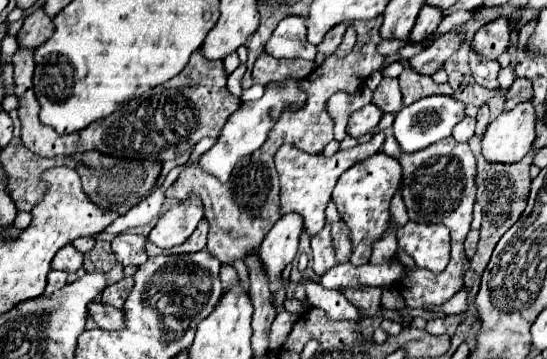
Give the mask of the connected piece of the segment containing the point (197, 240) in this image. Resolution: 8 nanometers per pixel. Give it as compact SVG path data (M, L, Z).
M202 219L200 225L196 227L196 231L188 237L188 241L182 243L182 245L178 245L178 247L172 247L172 249L168 251L168 255L170 255L170 253L172 253L172 255L176 255L176 253L194 253L194 251L206 249L206 235L208 235L208 221Z

